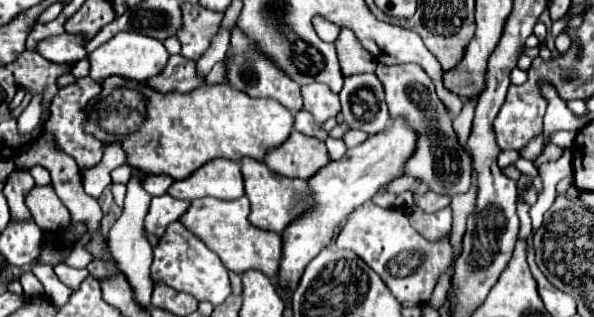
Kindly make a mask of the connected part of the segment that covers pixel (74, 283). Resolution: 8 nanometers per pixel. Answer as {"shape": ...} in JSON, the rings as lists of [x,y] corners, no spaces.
{"shape":[[[58,264],[54,268],[54,272],[60,278],[60,282],[66,284],[70,290],[78,290],[80,288],[80,282],[88,276],[88,270],[86,268],[84,270],[76,270],[76,268],[70,268],[66,264]]]}

